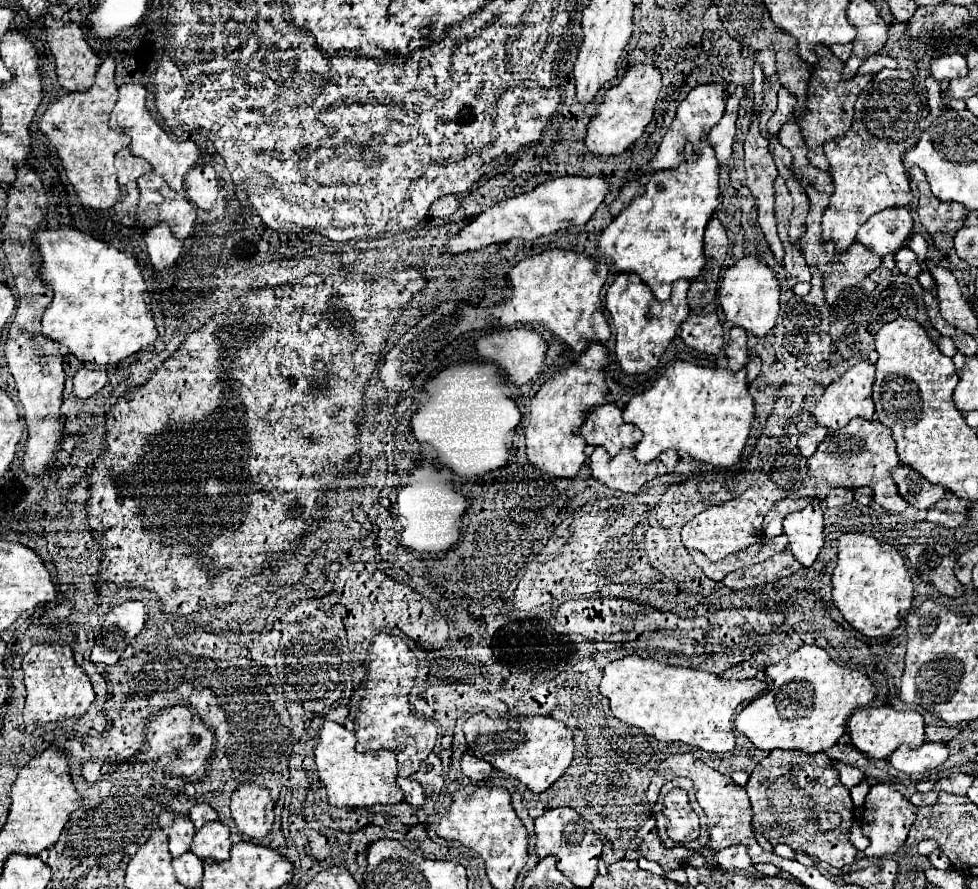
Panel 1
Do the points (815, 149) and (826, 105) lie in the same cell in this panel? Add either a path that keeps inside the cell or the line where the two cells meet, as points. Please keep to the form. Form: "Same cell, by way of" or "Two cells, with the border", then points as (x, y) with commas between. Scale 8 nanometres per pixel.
Same cell, by way of (819, 127)

